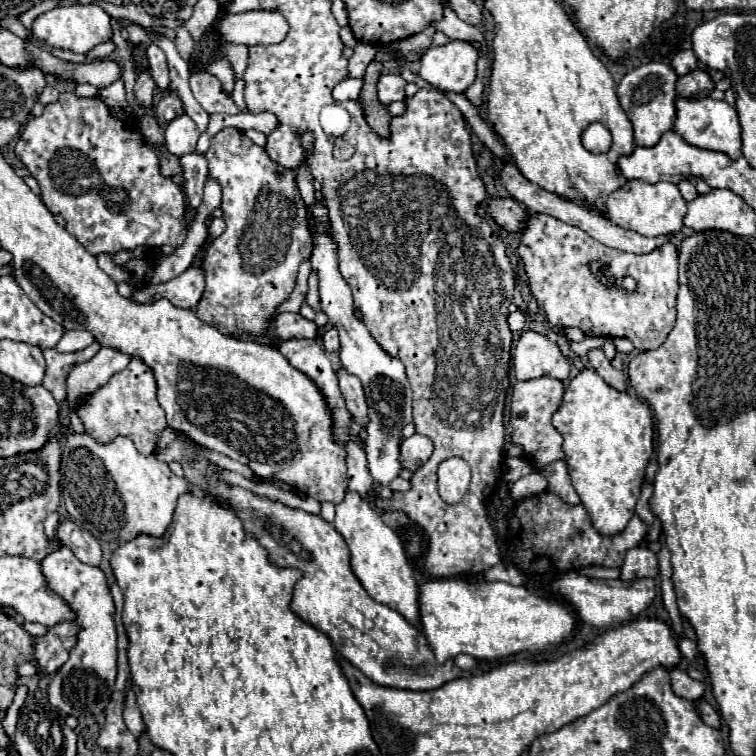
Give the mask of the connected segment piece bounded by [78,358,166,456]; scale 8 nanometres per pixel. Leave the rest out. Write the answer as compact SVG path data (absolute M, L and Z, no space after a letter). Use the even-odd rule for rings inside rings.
M132 358L128 368L114 374L104 386L100 386L90 398L86 398L80 408L78 416L92 438L96 442L112 442L116 436L130 438L140 454L148 456L154 452L158 434L166 426L164 410L156 400L156 380L152 370L138 358Z

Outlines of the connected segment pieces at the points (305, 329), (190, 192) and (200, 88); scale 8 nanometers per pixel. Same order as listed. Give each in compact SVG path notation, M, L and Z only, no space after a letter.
M284 312L278 314L278 320L266 334L270 340L278 338L315 339L318 336L318 326L312 320L302 318L300 314Z
M190 152L180 158L184 166L184 192L190 206L200 206L202 202L202 188L208 176L208 162L206 156L200 152Z
M198 72L198 74L192 74L192 80L190 80L190 86L192 86L192 92L194 92L194 98L200 102L200 106L214 114L214 112L224 112L224 114L238 114L240 110L236 108L234 100L224 94L222 90L222 82L208 74L208 72Z

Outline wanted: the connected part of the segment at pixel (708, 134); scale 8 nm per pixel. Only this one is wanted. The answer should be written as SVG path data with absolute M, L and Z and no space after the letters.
M676 98L676 122L674 132L688 144L706 150L718 150L728 154L730 158L738 158L742 154L740 140L740 122L734 106L726 104L726 100L712 98Z

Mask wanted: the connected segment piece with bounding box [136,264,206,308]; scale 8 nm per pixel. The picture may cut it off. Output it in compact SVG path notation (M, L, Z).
M190 266L184 274L156 286L144 286L136 294L142 294L142 302L150 304L160 298L168 298L178 308L194 308L204 292L204 266Z

